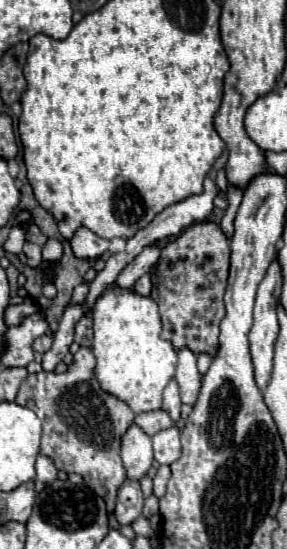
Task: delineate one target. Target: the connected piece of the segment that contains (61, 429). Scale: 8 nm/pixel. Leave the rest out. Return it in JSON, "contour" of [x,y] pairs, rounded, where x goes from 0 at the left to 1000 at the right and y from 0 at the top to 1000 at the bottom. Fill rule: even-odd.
{"contour":[[[275,632],[275,639],[254,647],[254,661],[220,683],[157,676],[101,683],[59,716],[59,734],[108,741],[108,749],[122,749],[150,767],[143,825],[171,829],[206,858],[226,854],[233,862],[289,865],[296,880],[366,909],[373,931],[394,931],[408,891],[443,869],[415,832],[422,796],[463,770],[470,752],[436,730],[345,705],[324,672],[331,650],[317,636]]]}

